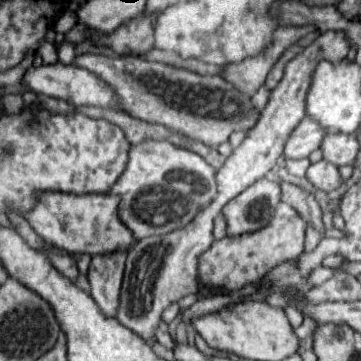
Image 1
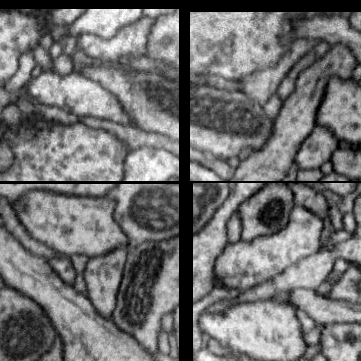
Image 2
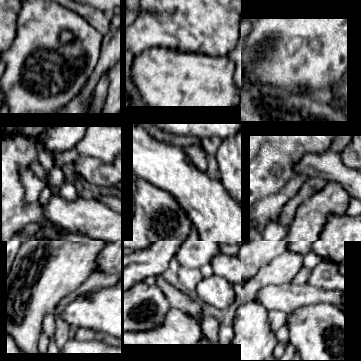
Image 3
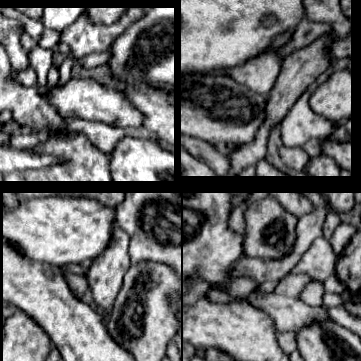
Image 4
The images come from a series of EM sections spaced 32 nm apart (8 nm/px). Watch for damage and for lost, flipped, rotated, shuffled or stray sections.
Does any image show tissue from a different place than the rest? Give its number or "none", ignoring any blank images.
none

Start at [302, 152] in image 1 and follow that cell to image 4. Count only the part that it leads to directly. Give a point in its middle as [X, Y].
[301, 125]

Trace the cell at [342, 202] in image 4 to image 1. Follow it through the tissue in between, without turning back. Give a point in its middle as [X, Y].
[324, 175]

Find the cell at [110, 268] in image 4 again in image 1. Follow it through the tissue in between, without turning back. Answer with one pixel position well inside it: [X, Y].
[106, 274]

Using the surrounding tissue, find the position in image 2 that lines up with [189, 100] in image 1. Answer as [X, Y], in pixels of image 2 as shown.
[198, 112]

